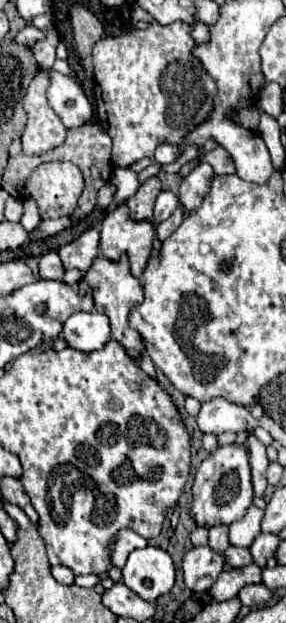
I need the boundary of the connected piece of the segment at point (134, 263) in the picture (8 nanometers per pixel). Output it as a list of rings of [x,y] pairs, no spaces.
[[[127,205],[111,209],[101,223],[101,253],[107,259],[117,261],[125,251],[129,255],[131,273],[139,277],[149,261],[155,241],[155,227],[151,221],[133,221]]]

